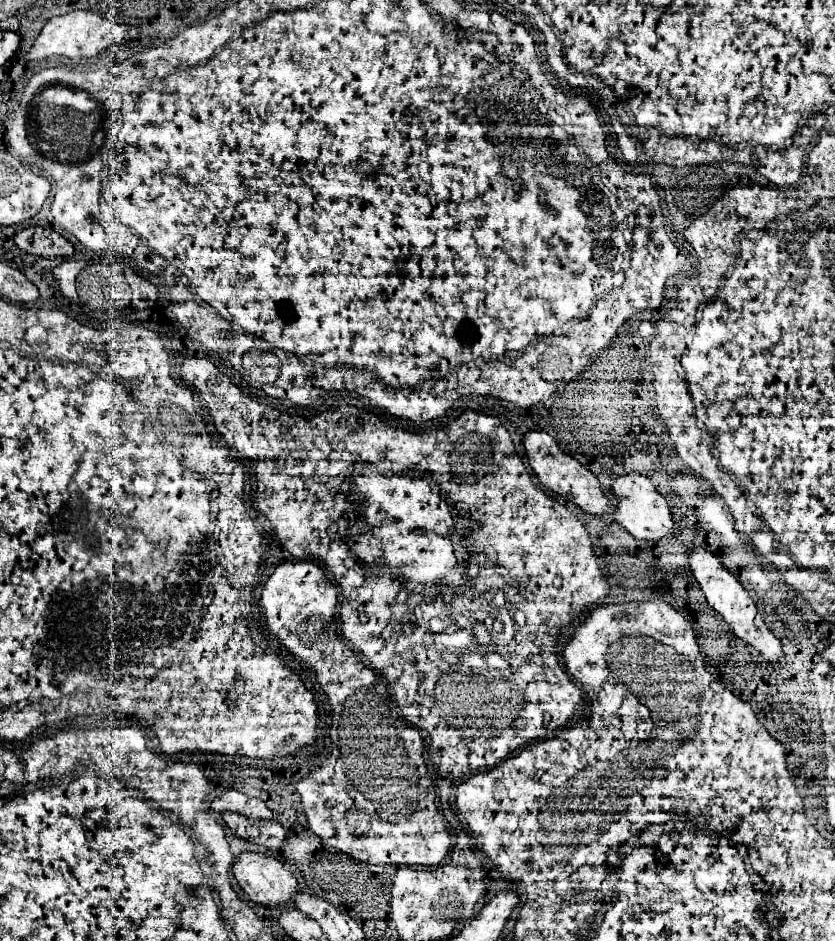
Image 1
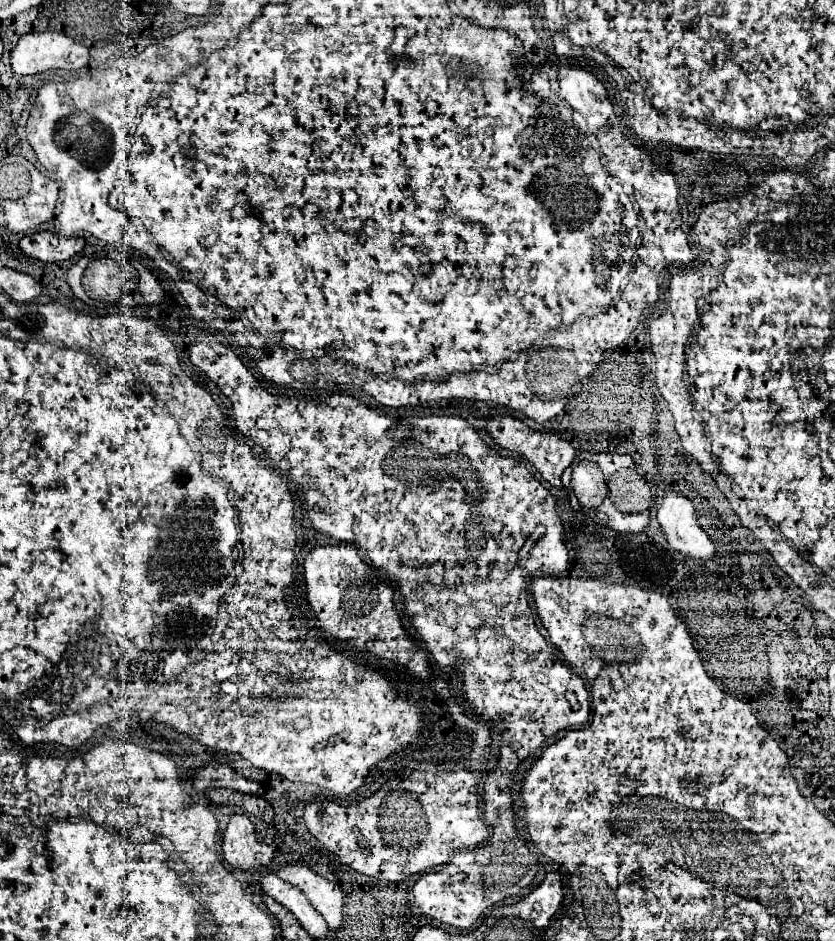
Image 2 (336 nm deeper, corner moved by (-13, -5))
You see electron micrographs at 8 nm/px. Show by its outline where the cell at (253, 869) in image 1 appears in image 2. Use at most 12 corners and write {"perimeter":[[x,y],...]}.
{"perimeter":[[231,815],[223,857],[235,869],[273,865],[247,815]]}

